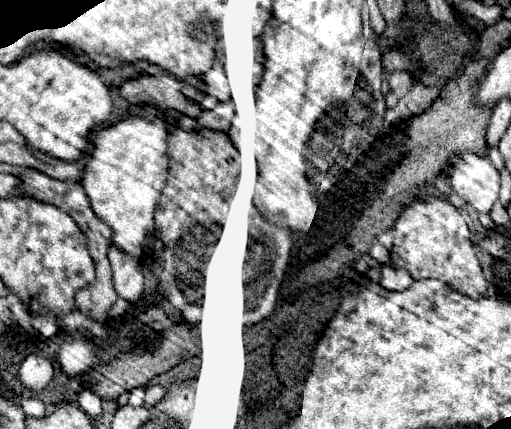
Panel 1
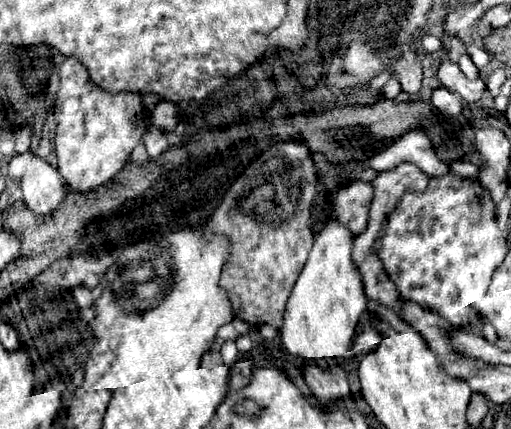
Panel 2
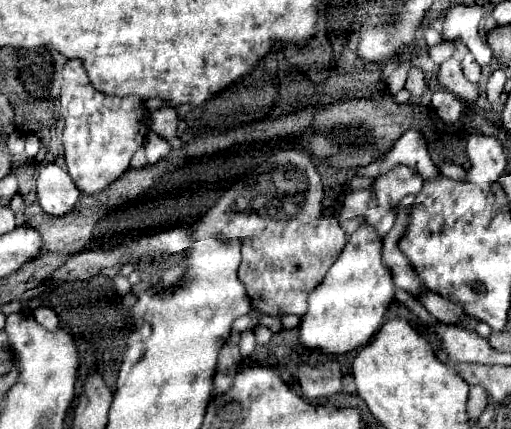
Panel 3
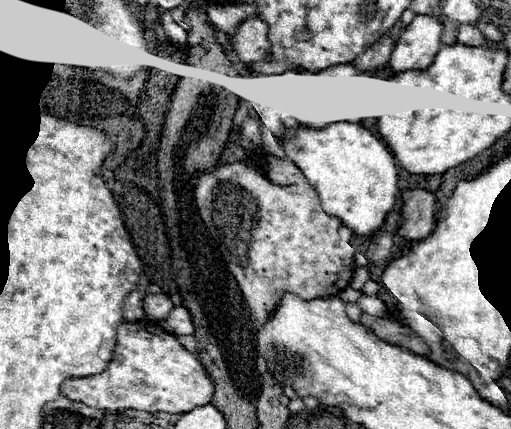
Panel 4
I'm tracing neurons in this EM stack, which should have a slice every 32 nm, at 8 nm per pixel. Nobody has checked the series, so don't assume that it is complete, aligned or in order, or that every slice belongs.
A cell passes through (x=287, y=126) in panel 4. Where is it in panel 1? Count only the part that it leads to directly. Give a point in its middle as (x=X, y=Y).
(x=127, y=274)

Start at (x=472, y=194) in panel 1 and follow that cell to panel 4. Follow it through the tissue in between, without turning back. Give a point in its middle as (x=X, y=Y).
(x=207, y=426)

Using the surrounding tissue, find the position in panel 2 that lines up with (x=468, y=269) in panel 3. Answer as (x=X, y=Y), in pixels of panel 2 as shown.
(x=444, y=274)

